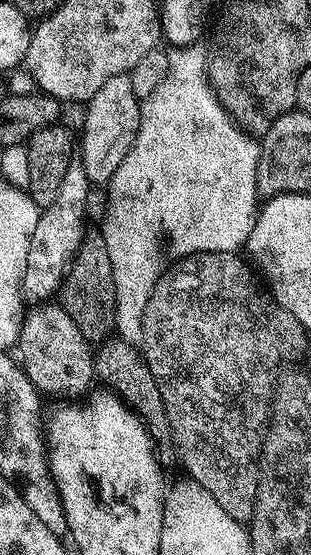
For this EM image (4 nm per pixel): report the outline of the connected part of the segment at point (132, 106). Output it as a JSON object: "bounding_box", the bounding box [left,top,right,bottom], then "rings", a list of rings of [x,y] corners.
{"bounding_box":[80,73,142,186],"rings":[[[125,73],[116,75],[96,91],[90,100],[85,102],[86,118],[82,121],[82,154],[80,160],[91,186],[105,186],[116,175],[116,167],[124,163],[124,155],[134,146],[136,131],[140,127],[142,106],[132,83]]]}

